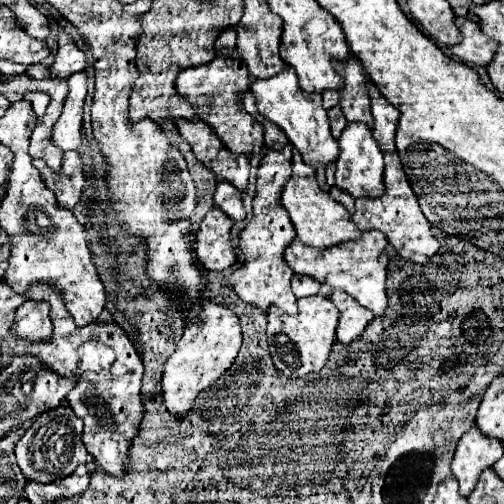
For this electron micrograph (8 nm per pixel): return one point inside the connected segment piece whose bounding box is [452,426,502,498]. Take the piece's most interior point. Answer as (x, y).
(475, 452)

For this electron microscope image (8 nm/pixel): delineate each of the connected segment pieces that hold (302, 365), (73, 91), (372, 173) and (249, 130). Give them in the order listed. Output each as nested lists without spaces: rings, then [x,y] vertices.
[[[308,296],[298,300],[298,314],[288,316],[280,308],[272,306],[268,310],[268,344],[270,344],[270,356],[278,372],[282,372],[286,378],[302,378],[312,372],[320,372],[328,358],[330,348],[336,340],[334,332],[338,326],[340,312],[338,308],[324,296]]]
[[[76,72],[66,82],[70,86],[70,92],[64,102],[62,116],[56,122],[52,134],[52,142],[64,152],[78,150],[82,144],[80,126],[82,126],[82,106],[86,98],[86,72]]]
[[[352,122],[344,128],[340,140],[340,156],[336,160],[336,186],[354,198],[376,198],[384,194],[384,156],[366,124]]]
[[[218,56],[208,64],[186,68],[176,78],[176,92],[186,98],[186,102],[194,108],[196,116],[208,122],[214,128],[216,136],[232,154],[256,154],[264,148],[264,128],[242,108],[242,92],[250,86],[248,68],[244,68],[244,60]]]

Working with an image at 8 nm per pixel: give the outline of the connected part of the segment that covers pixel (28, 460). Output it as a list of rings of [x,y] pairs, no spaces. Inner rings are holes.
[[[56,420],[56,424],[32,424],[16,444],[16,460],[24,476],[32,482],[52,482],[70,476],[80,464],[92,462],[92,456],[82,444],[82,432],[76,428],[60,428],[60,424],[76,424],[76,420]],[[52,448],[52,452],[48,452]]]

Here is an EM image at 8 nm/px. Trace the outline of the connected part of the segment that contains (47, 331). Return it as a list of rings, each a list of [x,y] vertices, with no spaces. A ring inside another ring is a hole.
[[[24,302],[14,320],[14,334],[26,338],[26,340],[48,340],[52,336],[52,322],[50,322],[50,306],[46,302]]]

